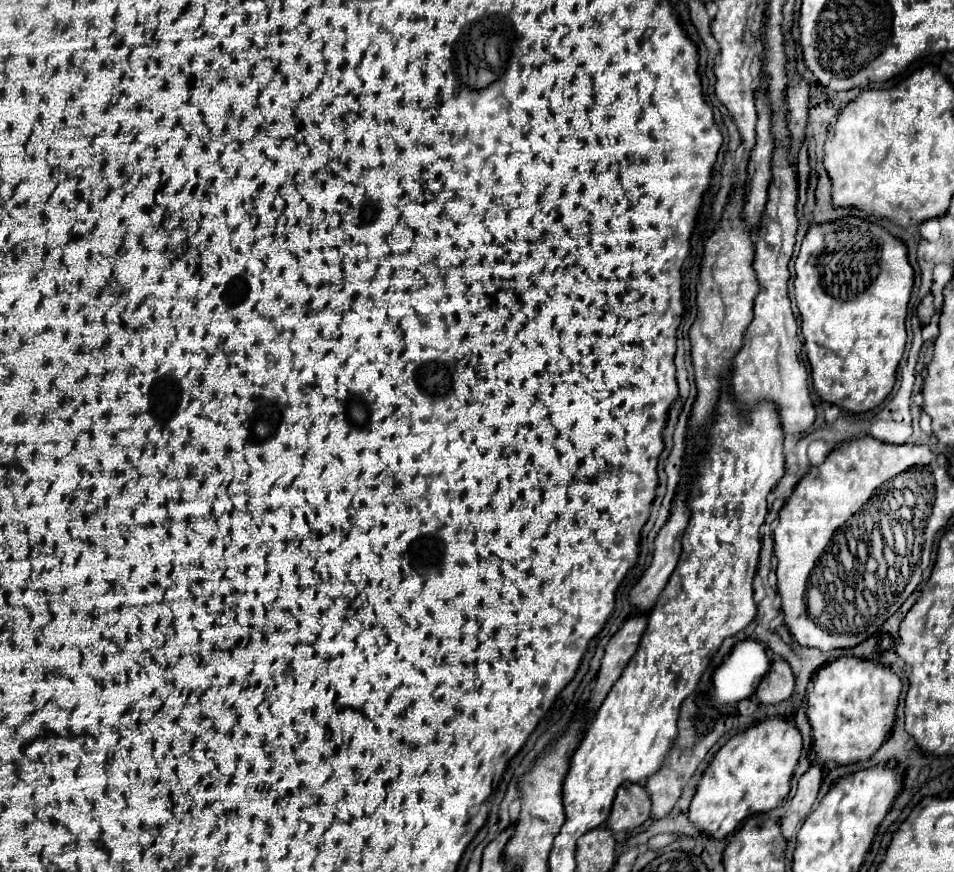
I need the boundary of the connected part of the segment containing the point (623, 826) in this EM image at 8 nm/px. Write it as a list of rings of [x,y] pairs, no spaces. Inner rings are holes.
[[[624,783],[618,787],[612,813],[606,821],[606,827],[610,831],[628,831],[634,827],[640,827],[650,817],[650,795],[646,789],[638,783]]]

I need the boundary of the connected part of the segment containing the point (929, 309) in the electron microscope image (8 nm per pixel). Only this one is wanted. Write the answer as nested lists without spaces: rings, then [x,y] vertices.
[[[928,293],[928,295],[922,299],[920,307],[918,307],[918,317],[920,317],[922,325],[930,323],[930,319],[932,319],[932,315],[934,315],[934,313],[936,313],[936,309],[934,309],[934,295],[932,295],[932,293]]]

